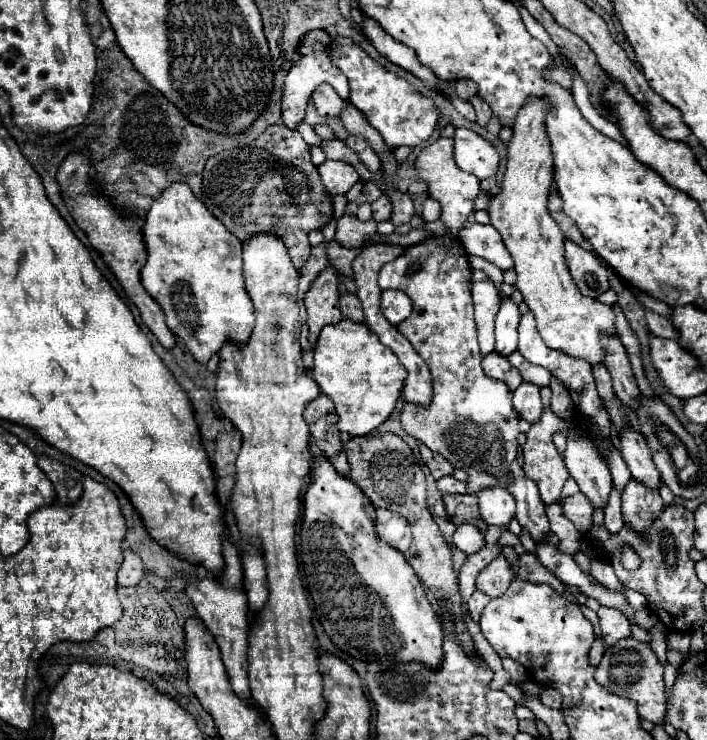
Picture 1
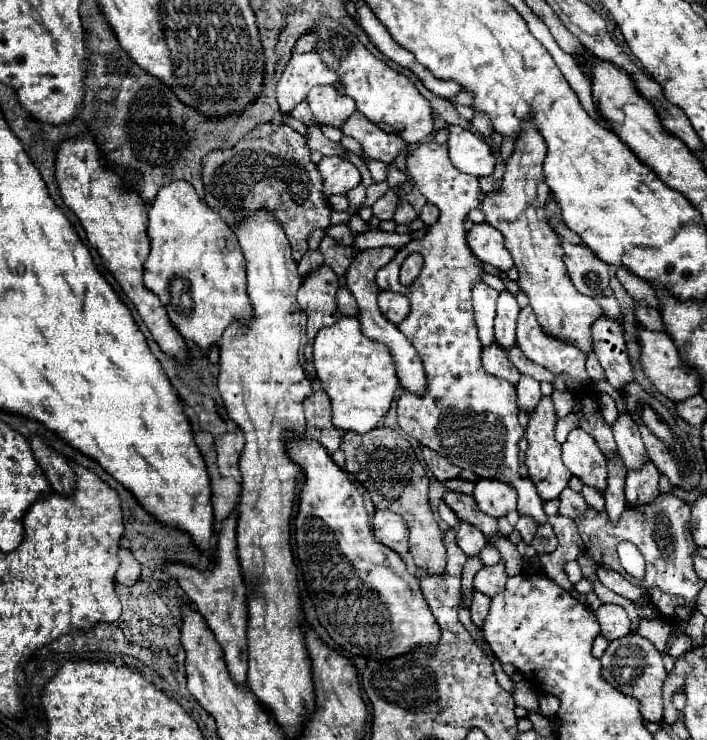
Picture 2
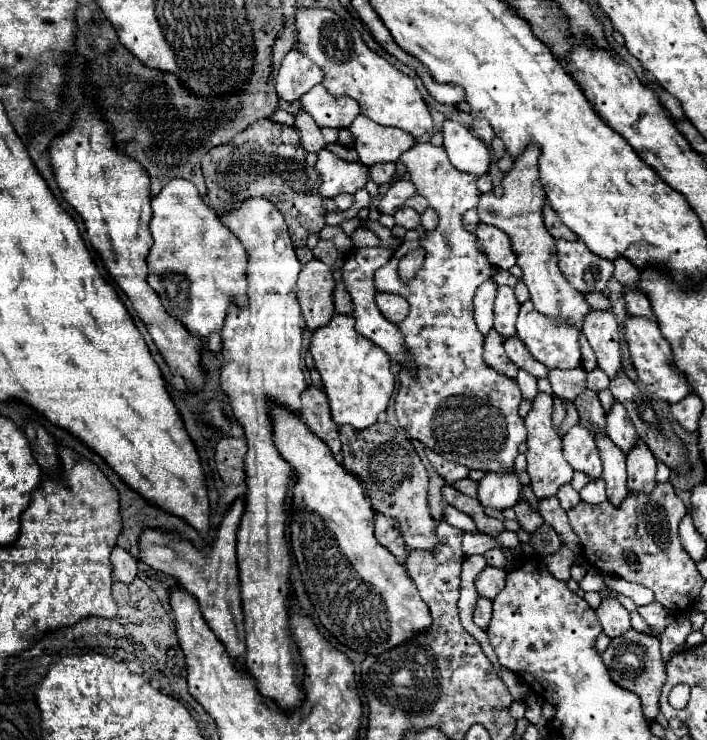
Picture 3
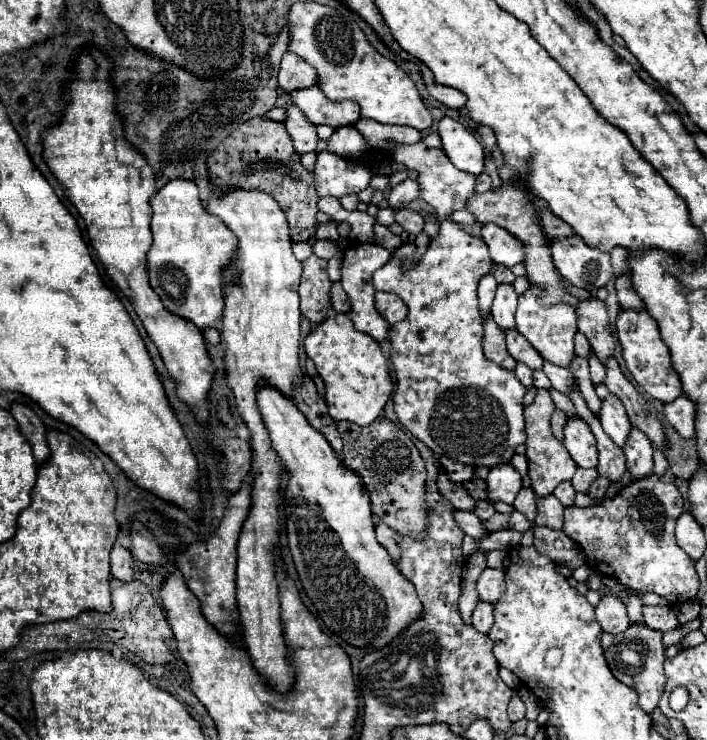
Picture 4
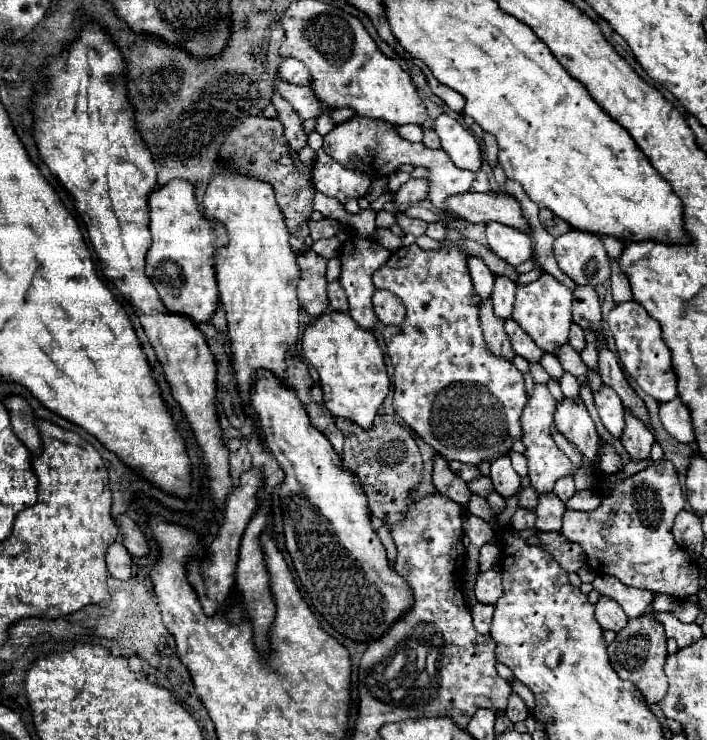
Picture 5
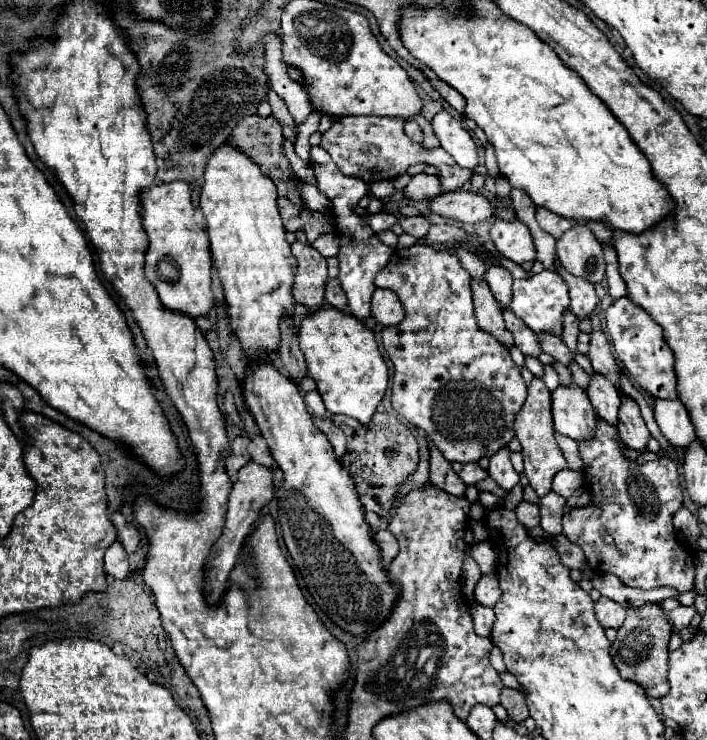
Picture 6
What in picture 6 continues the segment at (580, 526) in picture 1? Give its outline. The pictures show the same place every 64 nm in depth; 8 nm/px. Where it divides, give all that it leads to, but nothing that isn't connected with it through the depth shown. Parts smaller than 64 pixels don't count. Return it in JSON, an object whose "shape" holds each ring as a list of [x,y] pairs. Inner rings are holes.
{"shape":[[[562,470],[554,476],[554,482],[552,482],[552,490],[556,494],[560,494],[562,498],[570,498],[576,490],[580,488],[580,472],[574,472],[574,470]]]}

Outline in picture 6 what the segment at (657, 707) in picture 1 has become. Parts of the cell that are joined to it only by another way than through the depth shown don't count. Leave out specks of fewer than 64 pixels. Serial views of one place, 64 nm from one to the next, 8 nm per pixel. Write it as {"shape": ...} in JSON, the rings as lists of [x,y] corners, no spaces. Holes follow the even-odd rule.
{"shape":[[[644,604],[642,608],[628,610],[624,624],[618,630],[618,636],[610,646],[610,656],[624,680],[640,684],[652,698],[662,698],[670,690],[666,678],[668,640],[670,640],[670,624],[666,612],[658,604]]]}

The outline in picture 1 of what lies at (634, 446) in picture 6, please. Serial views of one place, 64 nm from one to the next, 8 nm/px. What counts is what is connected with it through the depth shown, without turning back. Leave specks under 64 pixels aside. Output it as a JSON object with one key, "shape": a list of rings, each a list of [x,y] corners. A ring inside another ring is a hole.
{"shape":[[[630,480],[622,492],[622,520],[640,536],[648,534],[652,520],[660,516],[662,508],[664,504],[660,494],[656,490],[652,492],[636,480]]]}

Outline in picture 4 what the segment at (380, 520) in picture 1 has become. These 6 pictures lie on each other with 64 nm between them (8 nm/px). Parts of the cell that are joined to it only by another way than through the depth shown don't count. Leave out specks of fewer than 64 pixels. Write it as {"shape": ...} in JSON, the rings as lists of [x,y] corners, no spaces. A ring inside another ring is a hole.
{"shape":[[[378,522],[376,524],[376,538],[388,550],[388,554],[394,558],[394,562],[398,562],[400,560],[400,540],[402,540],[402,536],[398,532],[394,532],[392,528],[388,528],[388,524]]]}

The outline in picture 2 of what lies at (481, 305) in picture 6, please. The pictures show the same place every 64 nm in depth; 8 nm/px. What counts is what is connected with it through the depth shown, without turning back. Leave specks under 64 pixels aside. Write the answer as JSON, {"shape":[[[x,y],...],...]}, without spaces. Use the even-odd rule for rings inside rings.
{"shape":[[[492,344],[488,348],[484,348],[482,352],[482,366],[488,374],[498,376],[508,380],[512,386],[518,384],[520,380],[520,372],[516,372],[516,366],[506,358],[506,352],[498,348],[498,344]]]}

